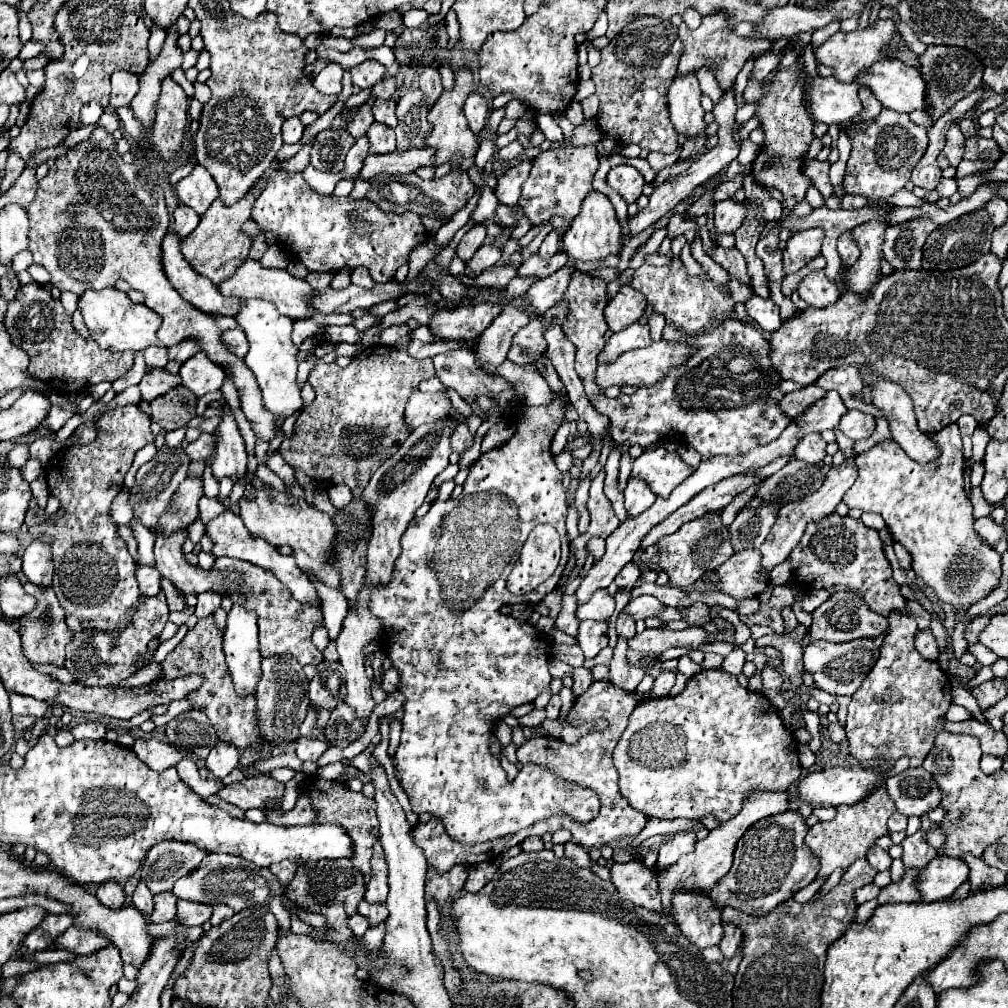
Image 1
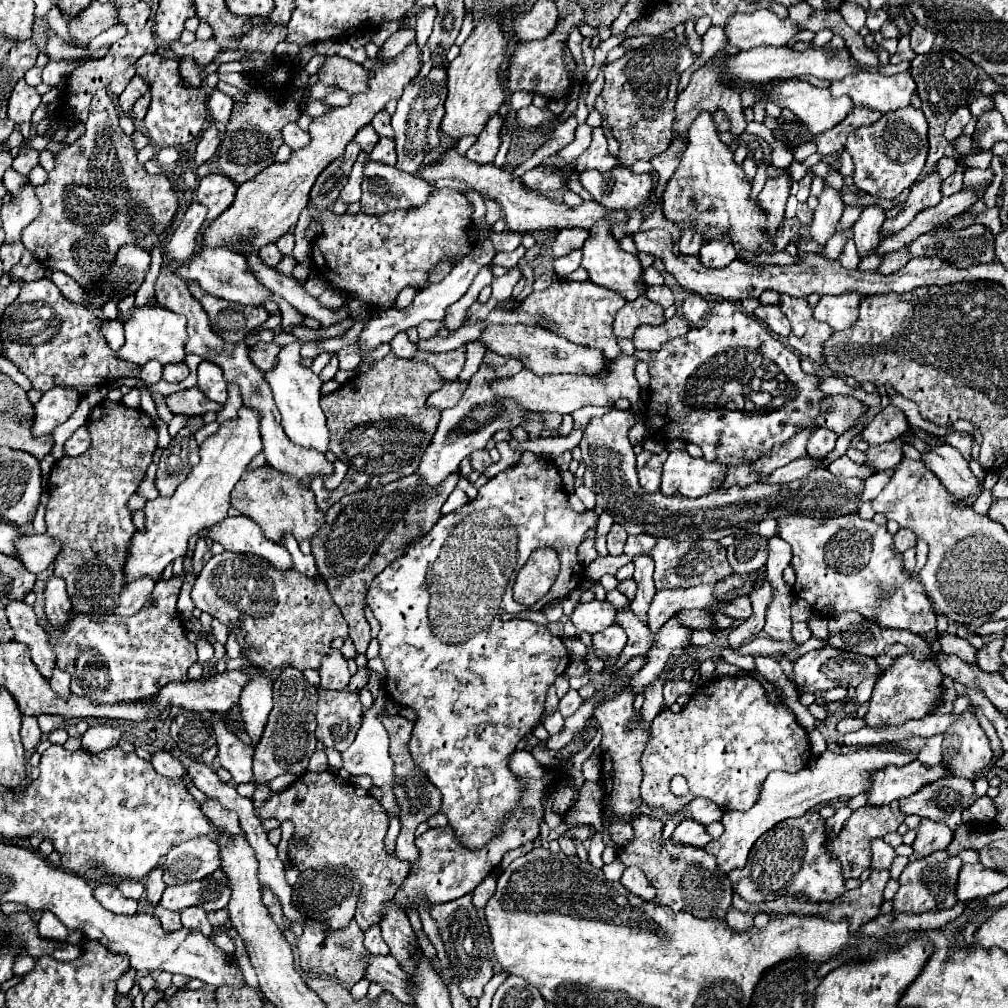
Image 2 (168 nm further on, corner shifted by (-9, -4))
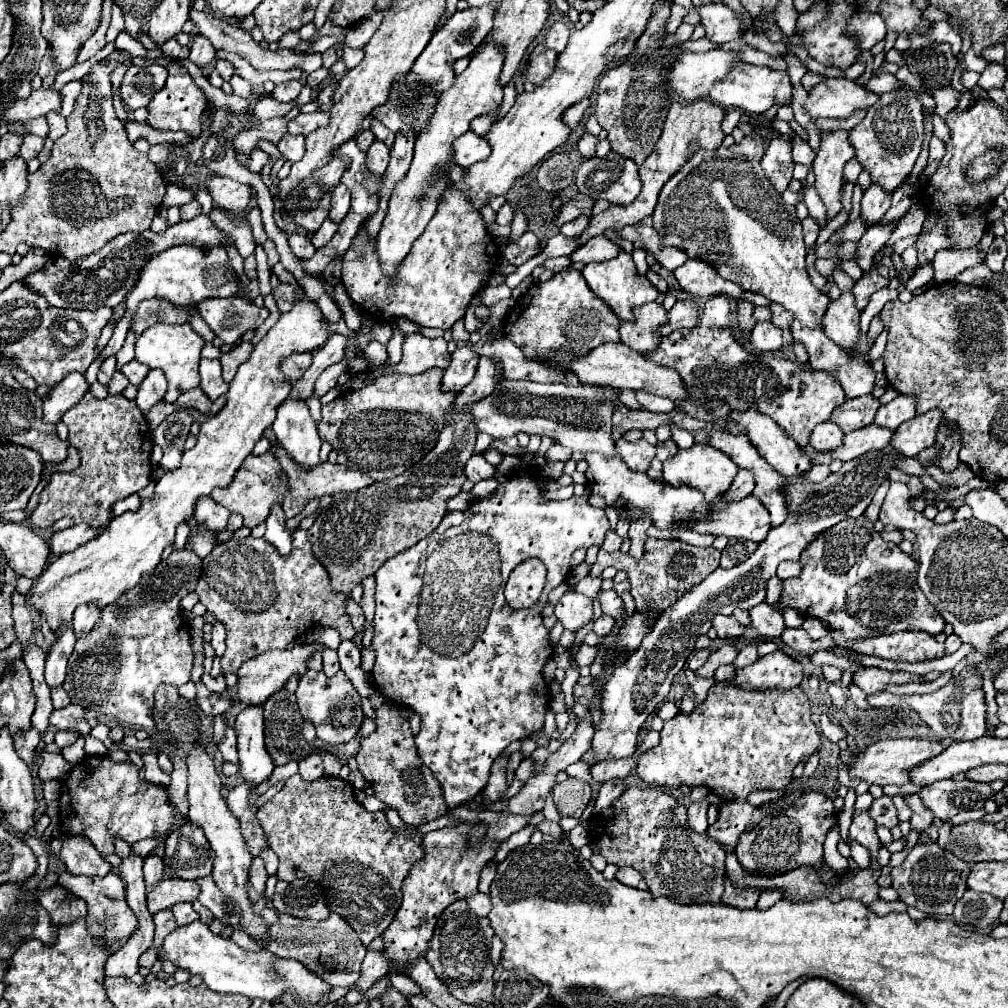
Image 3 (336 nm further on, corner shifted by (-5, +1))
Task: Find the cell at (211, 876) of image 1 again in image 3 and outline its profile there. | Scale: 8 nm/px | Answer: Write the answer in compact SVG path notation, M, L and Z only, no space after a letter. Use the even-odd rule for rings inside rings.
M167 878L161 880L159 886L155 886L147 894L147 908L151 914L171 908L177 902L193 902L199 896L199 884L195 880L177 880Z

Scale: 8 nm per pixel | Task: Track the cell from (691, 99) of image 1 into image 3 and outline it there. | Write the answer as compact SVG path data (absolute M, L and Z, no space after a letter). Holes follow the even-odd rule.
M745 136L740 144L711 152L699 150L699 146L691 146L691 150L693 154L681 166L681 170L665 182L653 212L653 226L659 230L659 234L663 234L663 246L677 246L685 250L689 258L701 258L713 264L723 278L737 282L743 290L759 292L765 298L785 306L805 326L821 326L829 296L819 292L809 280L805 268L807 248L803 246L801 222L795 208L783 202L781 194L771 186L761 170L759 162L765 152L763 138Z

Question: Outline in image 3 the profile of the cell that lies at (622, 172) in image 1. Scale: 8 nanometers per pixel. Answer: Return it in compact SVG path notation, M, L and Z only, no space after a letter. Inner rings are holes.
M609 152L605 158L593 158L579 166L575 184L581 194L593 200L603 198L609 204L627 206L641 190L637 164Z

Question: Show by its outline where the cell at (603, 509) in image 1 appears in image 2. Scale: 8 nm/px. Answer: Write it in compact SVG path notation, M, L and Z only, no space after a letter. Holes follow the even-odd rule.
M613 525L613 529L609 531L607 535L607 549L609 549L609 555L621 555L623 553L623 547L625 547L625 541L627 541L627 531L621 527L621 525Z

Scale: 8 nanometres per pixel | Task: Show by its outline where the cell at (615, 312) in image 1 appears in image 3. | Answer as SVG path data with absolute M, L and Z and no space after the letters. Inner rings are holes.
M651 302L643 306L633 308L633 320L625 322L621 320L619 332L621 332L621 342L627 344L631 350L647 354L659 344L659 326L667 322L667 312L661 304Z

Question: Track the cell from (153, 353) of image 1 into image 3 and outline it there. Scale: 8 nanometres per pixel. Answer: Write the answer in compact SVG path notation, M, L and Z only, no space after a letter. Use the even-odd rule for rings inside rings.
M131 360L129 364L125 364L123 368L121 368L121 372L129 378L129 382L131 384L135 384L135 386L139 386L145 378L147 378L147 374L149 374L149 366L147 364L141 364L141 362L137 362L137 360Z

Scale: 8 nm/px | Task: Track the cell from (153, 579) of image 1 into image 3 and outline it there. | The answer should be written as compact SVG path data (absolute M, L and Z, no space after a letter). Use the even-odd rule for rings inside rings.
M95 602L81 604L73 614L73 630L75 630L77 638L87 636L91 632L91 628L99 622L99 618L101 618L101 608Z

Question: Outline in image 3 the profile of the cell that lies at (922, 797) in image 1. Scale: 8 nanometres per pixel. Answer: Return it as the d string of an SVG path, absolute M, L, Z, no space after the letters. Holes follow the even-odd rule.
M949 778L921 788L919 796L923 804L933 812L933 816L941 820L951 820L961 810L983 808L985 800L989 796L995 796L995 792L989 788L989 784L983 782Z

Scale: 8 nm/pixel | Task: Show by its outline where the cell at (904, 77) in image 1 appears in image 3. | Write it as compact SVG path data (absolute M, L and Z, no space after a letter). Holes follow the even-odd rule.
M827 78L819 82L805 102L807 112L817 118L847 118L855 110L871 108L879 94L849 78Z

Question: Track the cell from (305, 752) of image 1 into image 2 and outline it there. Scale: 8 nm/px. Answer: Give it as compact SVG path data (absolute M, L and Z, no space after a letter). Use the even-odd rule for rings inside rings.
M317 749L311 759L309 759L309 765L307 765L307 771L313 771L313 773L319 773L319 771L325 771L327 769L327 757L321 749Z

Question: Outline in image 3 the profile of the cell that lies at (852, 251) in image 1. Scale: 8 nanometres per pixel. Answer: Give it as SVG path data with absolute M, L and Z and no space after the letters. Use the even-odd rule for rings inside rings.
M871 184L865 192L863 192L863 200L861 200L861 218L867 226L877 224L885 212L891 206L891 194L883 194L883 190L879 190L879 186Z

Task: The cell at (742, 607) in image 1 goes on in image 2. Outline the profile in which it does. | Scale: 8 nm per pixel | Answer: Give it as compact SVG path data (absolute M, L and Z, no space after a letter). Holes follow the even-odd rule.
M739 597L739 599L735 599L731 605L727 605L727 607L721 605L721 609L717 609L717 611L723 611L725 615L731 615L731 617L737 619L737 621L745 621L745 619L749 619L749 617L753 615L751 601L749 601L747 597Z

